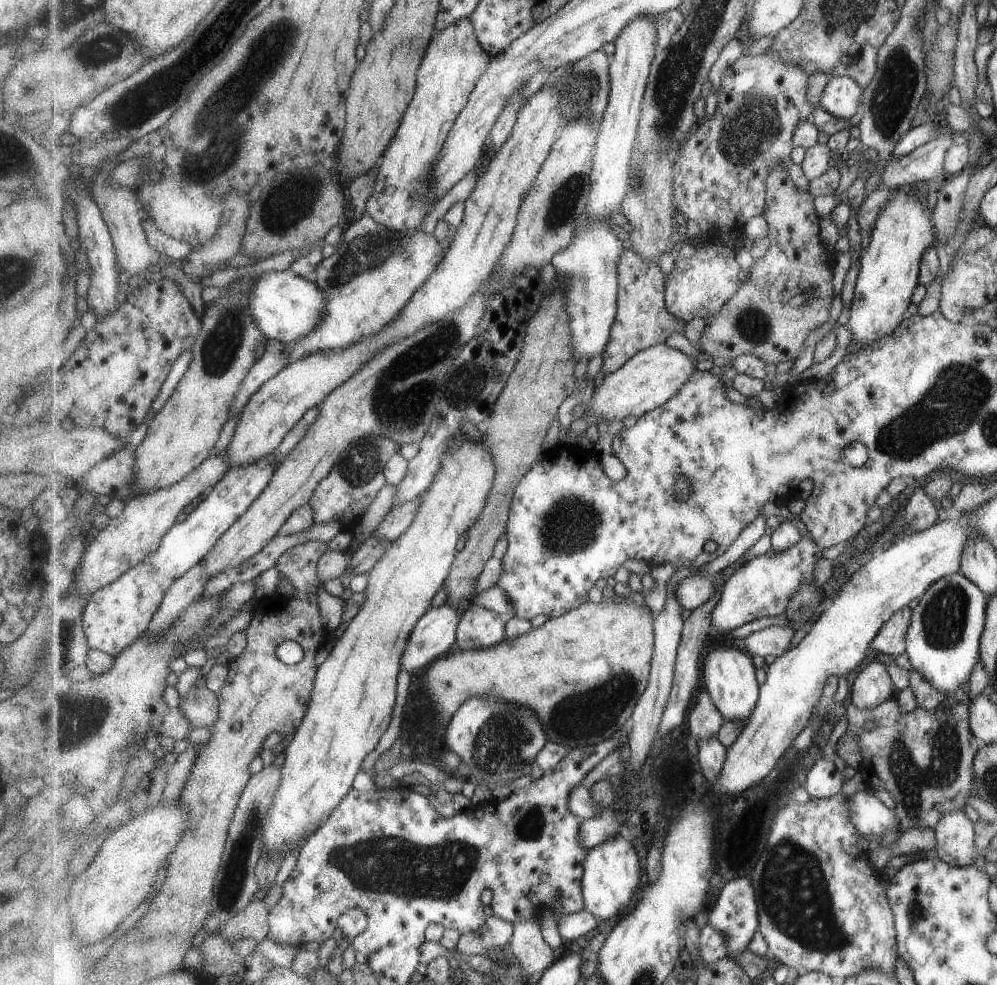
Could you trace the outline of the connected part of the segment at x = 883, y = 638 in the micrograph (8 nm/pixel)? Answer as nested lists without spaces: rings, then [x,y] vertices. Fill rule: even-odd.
[[[908,607],[897,610],[884,627],[876,633],[869,647],[876,654],[901,655],[904,652],[904,635],[908,628],[909,616]]]

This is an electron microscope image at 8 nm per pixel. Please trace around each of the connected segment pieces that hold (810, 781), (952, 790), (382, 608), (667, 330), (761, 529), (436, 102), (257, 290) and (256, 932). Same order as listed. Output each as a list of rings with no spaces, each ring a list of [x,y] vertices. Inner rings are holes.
[[[820,759],[811,768],[804,788],[811,799],[825,800],[837,795],[843,788],[843,782],[846,782],[843,773],[837,770],[834,762]]]
[[[894,696],[873,706],[871,710],[855,710],[853,720],[873,721],[876,726],[859,734],[860,766],[873,769],[873,774],[885,784],[895,800],[895,815],[901,826],[930,828],[949,812],[965,808],[973,782],[973,758],[981,744],[971,733],[968,724],[968,708],[964,701],[951,708],[940,706],[931,710],[913,710],[899,714]]]
[[[484,425],[480,426],[479,431],[481,436],[478,440],[471,440],[469,436],[466,436],[463,431],[461,431],[460,435],[456,436],[455,443],[450,444],[450,447],[444,454],[442,467],[437,471],[431,486],[422,496],[420,509],[415,520],[407,531],[399,536],[395,542],[392,542],[392,545],[379,559],[379,562],[370,570],[367,586],[363,590],[365,594],[364,603],[359,608],[358,613],[350,620],[345,632],[337,640],[336,645],[330,652],[329,658],[318,668],[317,678],[314,682],[314,691],[312,692],[312,699],[310,700],[307,714],[302,720],[300,727],[296,730],[294,738],[286,750],[285,761],[283,762],[282,768],[282,783],[276,792],[273,804],[269,807],[267,816],[262,821],[263,852],[265,854],[269,853],[272,857],[278,856],[280,853],[283,854],[283,856],[289,853],[297,856],[302,846],[307,842],[307,839],[313,833],[316,833],[318,828],[323,826],[323,823],[332,815],[332,812],[341,804],[341,801],[352,791],[353,780],[355,780],[355,776],[359,774],[363,760],[367,758],[367,754],[369,754],[371,750],[375,750],[375,746],[379,744],[381,736],[387,732],[387,728],[389,728],[389,724],[391,724],[391,720],[393,720],[393,708],[395,708],[395,698],[397,698],[397,680],[399,680],[399,672],[401,672],[402,668],[402,659],[408,647],[409,639],[412,638],[412,632],[416,630],[420,618],[431,608],[431,602],[433,602],[435,594],[441,590],[443,584],[446,584],[446,580],[452,570],[453,561],[458,555],[457,546],[459,546],[461,534],[467,533],[477,520],[480,519],[481,513],[484,511],[484,506],[488,500],[488,494],[494,485],[496,478],[496,456],[483,440],[483,438],[485,438]]]
[[[632,247],[626,249],[619,263],[618,312],[609,344],[605,346],[601,372],[607,376],[620,370],[629,360],[648,347],[664,344],[673,332],[686,332],[687,323],[674,316],[666,304],[666,279],[657,258],[643,258]]]
[[[759,516],[757,520],[753,520],[753,523],[749,524],[749,527],[745,528],[744,532],[741,532],[740,538],[729,546],[728,552],[719,556],[714,562],[707,564],[707,568],[701,568],[700,574],[710,573],[717,575],[727,566],[731,566],[733,562],[737,562],[749,548],[755,546],[761,540],[761,536],[767,532],[767,528],[769,526],[767,526],[765,516]]]
[[[471,17],[436,30],[418,72],[416,96],[382,157],[374,192],[367,196],[366,209],[375,222],[389,230],[413,234],[420,230],[431,208],[444,198],[445,194],[435,192],[437,188],[433,186],[435,164],[491,58],[477,38]]]
[[[288,269],[260,274],[247,302],[263,336],[267,340],[285,343],[297,342],[299,338],[315,332],[323,324],[323,310],[327,304],[325,292],[317,286],[313,277],[308,279],[298,276]]]
[[[254,898],[237,916],[221,925],[219,934],[235,944],[247,937],[257,938],[259,942],[270,934],[270,908],[263,899]]]

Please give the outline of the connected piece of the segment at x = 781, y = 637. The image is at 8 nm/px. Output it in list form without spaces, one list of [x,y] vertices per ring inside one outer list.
[[[769,626],[748,635],[743,643],[751,656],[773,655],[777,658],[788,652],[787,648],[791,648],[793,636],[795,636],[795,630],[788,627]]]

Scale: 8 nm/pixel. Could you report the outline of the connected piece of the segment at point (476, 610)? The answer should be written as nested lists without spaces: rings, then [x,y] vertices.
[[[471,604],[458,624],[455,646],[459,649],[482,649],[505,640],[507,621],[501,613]]]

